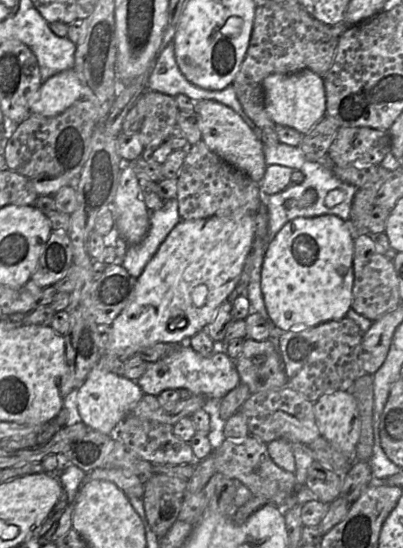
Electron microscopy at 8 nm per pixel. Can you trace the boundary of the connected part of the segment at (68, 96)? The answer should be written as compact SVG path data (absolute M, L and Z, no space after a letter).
M73 69L62 71L42 83L37 99L31 104L31 114L55 117L82 98L82 82Z

